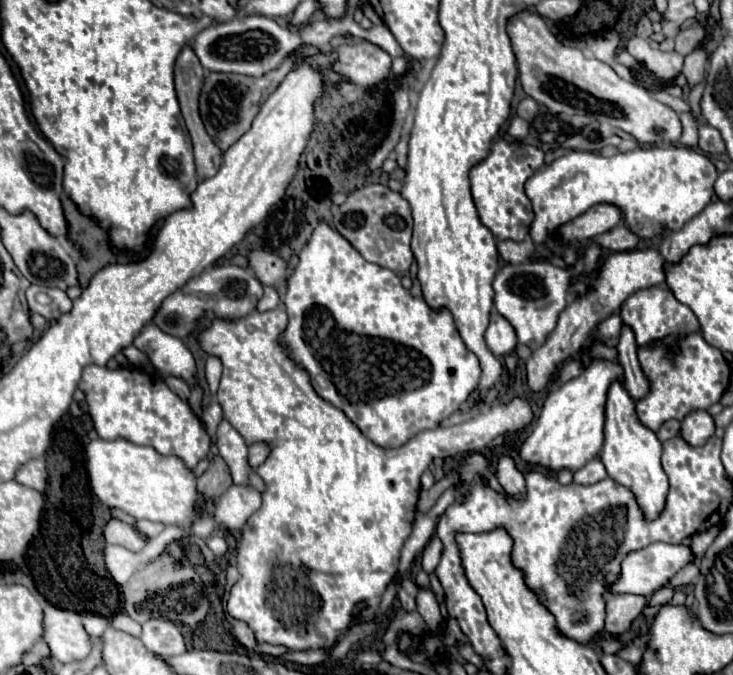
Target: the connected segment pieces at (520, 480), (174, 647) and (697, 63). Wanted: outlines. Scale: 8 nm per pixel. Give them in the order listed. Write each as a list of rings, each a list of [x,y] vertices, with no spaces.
[[[499,456],[495,460],[495,474],[497,474],[497,480],[501,484],[501,488],[517,498],[523,496],[525,492],[525,478],[523,474],[519,472],[519,468],[515,466],[515,460],[511,456]]]
[[[147,620],[143,624],[141,642],[151,652],[165,654],[165,656],[177,656],[187,650],[179,628],[169,620]]]
[[[697,48],[689,56],[685,56],[681,74],[687,78],[689,88],[693,88],[695,84],[701,84],[705,80],[705,62],[707,62],[707,54],[703,52],[703,48]]]

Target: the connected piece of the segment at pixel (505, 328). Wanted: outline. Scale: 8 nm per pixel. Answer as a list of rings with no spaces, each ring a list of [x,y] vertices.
[[[491,312],[489,316],[489,326],[485,330],[485,342],[487,342],[487,348],[497,358],[507,356],[517,346],[515,330],[503,316],[499,316],[499,312]]]

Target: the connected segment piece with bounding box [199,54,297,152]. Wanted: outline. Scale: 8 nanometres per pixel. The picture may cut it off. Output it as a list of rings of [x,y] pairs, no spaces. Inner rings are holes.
[[[289,54],[285,58],[285,62],[273,70],[267,72],[265,76],[259,78],[251,78],[251,76],[241,76],[241,74],[219,74],[219,72],[207,72],[205,76],[205,84],[201,90],[201,102],[199,102],[199,110],[201,110],[201,118],[203,124],[207,128],[207,132],[211,134],[211,138],[215,140],[215,144],[225,152],[231,144],[235,144],[249,128],[253,118],[257,116],[259,108],[263,106],[263,102],[269,98],[269,94],[281,84],[281,80],[287,76],[287,72],[293,68],[295,64],[295,56]]]

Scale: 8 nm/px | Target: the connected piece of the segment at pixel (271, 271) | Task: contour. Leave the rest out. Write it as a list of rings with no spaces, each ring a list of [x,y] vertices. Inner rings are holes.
[[[253,250],[249,254],[249,268],[263,284],[275,286],[275,288],[283,286],[285,276],[289,274],[287,262],[271,252],[265,252],[265,250]]]

